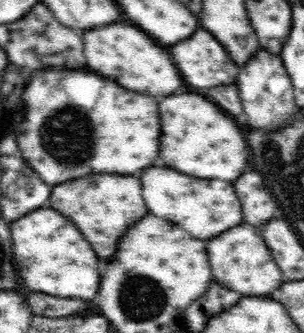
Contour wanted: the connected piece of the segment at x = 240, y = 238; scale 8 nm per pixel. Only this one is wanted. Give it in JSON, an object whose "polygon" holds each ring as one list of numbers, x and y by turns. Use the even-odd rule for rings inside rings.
{"polygon":[[240,224,212,238,208,242,208,260,212,266,214,278,218,278,220,284,232,284,228,288,246,296,268,296,274,290,278,290,280,284,284,282,282,272,272,260,260,230,250,224]]}

